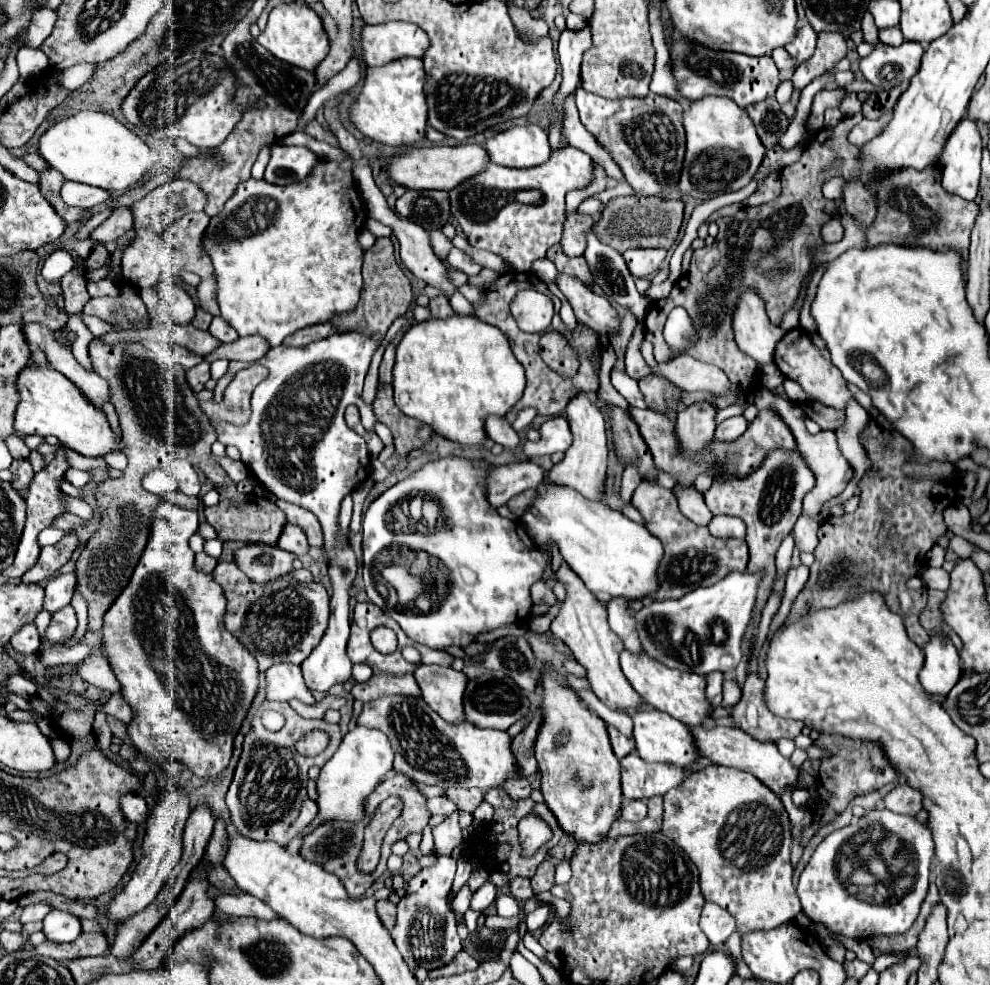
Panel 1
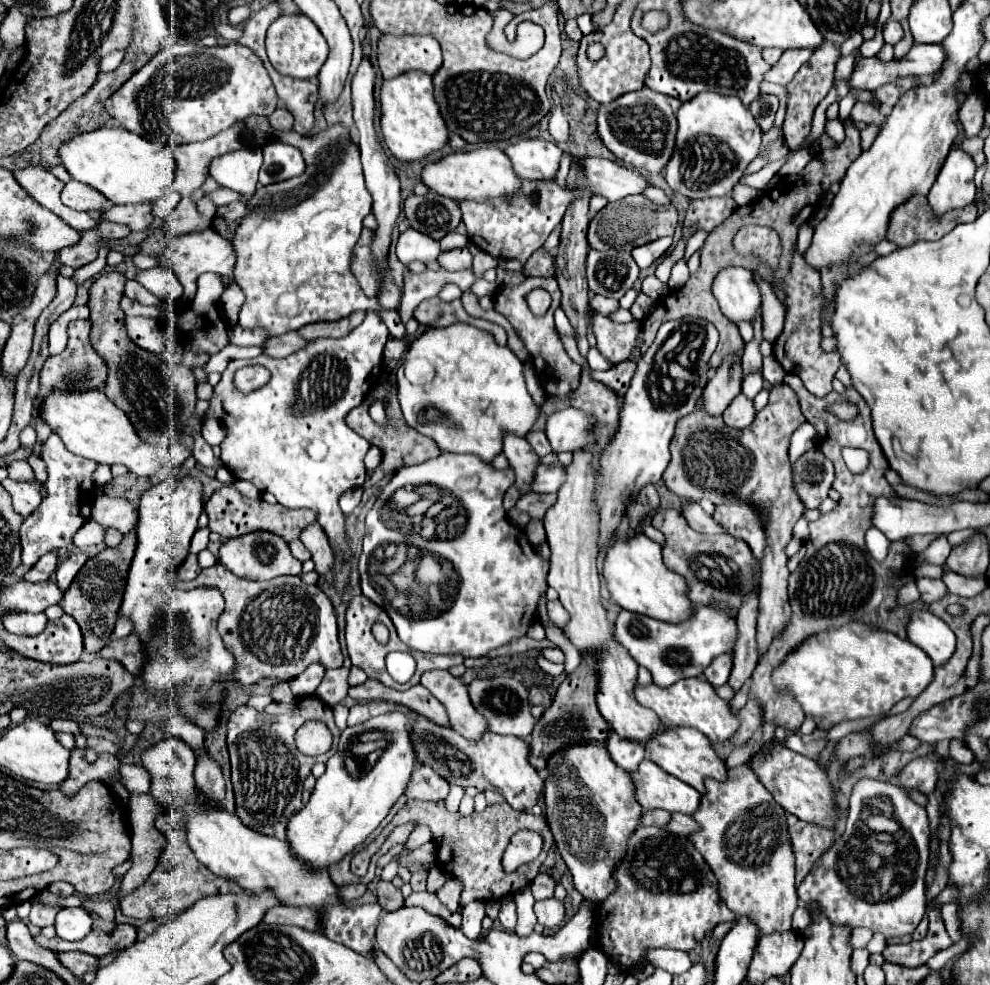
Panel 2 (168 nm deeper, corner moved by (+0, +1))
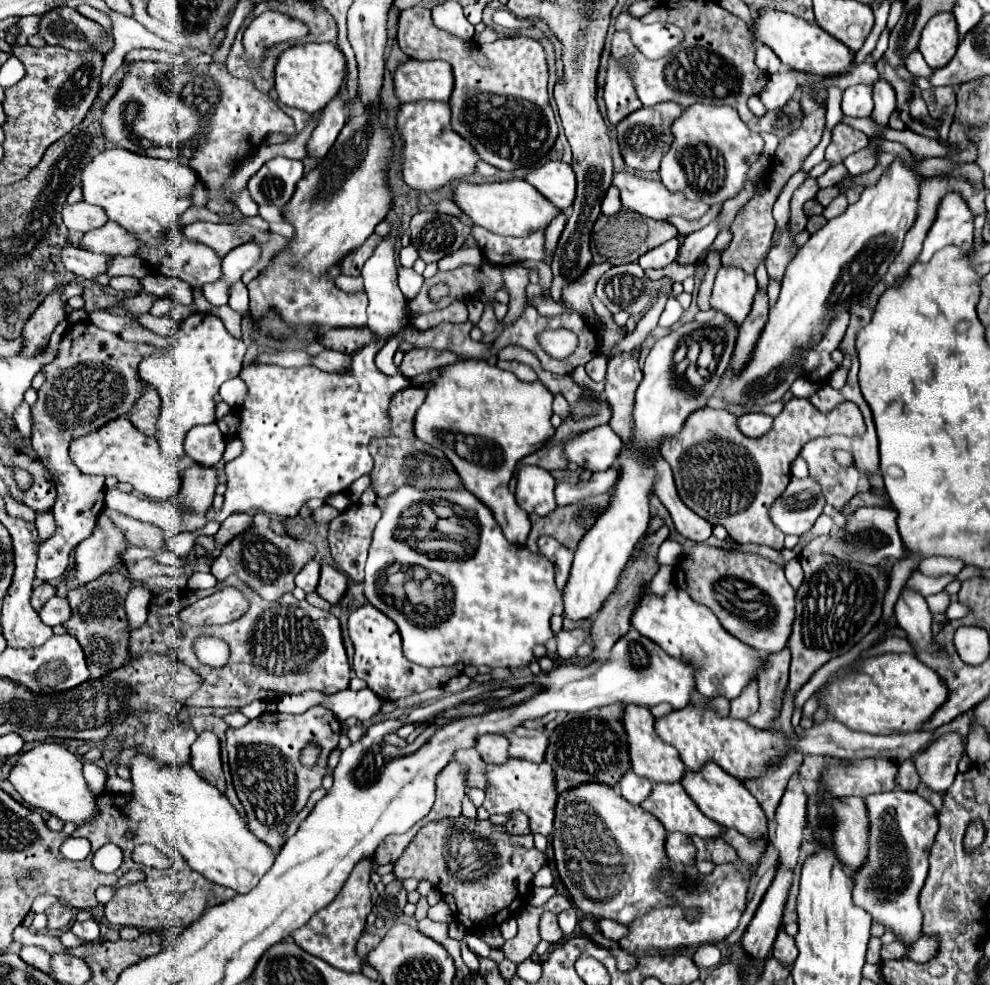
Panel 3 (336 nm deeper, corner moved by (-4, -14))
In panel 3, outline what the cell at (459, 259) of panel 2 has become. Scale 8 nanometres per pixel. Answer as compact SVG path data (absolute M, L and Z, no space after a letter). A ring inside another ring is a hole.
M541 296L535 298L533 306L541 316L559 316L565 312L565 306L561 302L553 302L551 298L541 298Z

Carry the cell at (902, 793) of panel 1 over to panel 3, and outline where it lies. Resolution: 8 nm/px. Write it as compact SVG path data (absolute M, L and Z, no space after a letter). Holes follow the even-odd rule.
M947 732L933 740L917 758L915 766L921 782L935 792L945 792L957 774L957 764L963 756L963 736L959 732Z

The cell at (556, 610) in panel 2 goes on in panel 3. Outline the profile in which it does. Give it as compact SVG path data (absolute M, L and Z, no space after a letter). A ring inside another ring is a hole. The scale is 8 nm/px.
M573 628L573 630L561 630L557 632L557 656L561 660L569 660L569 658L575 658L575 652L577 648L589 638L589 632L591 628Z

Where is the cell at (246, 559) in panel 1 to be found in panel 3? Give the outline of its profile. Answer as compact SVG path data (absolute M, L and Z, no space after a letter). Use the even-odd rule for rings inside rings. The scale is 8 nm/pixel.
M257 512L253 524L247 532L241 532L221 548L221 554L211 564L211 574L217 580L225 580L229 574L237 574L245 584L249 584L265 600L279 600L285 592L293 592L295 576L301 572L303 564L313 560L317 548L311 542L297 540L291 536L279 536L271 532L271 516Z

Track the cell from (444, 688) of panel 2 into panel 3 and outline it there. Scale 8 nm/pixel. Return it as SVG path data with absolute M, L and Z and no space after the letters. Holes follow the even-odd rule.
M487 734L477 740L477 752L487 764L505 764L509 760L509 744L501 734Z

